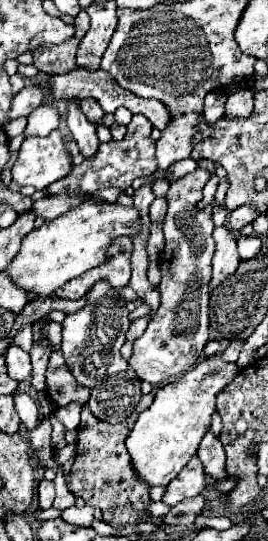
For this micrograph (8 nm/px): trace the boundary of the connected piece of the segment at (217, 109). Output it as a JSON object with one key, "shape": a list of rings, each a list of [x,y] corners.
{"shape":[[[222,91],[208,93],[204,97],[204,117],[210,125],[216,123],[224,115],[224,103],[226,103],[226,97],[222,95]]]}

